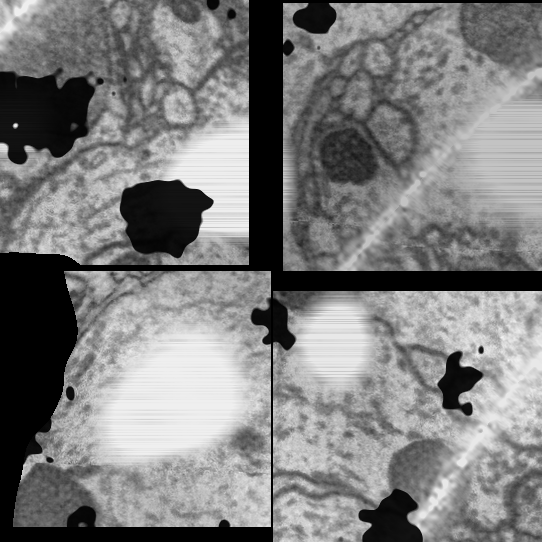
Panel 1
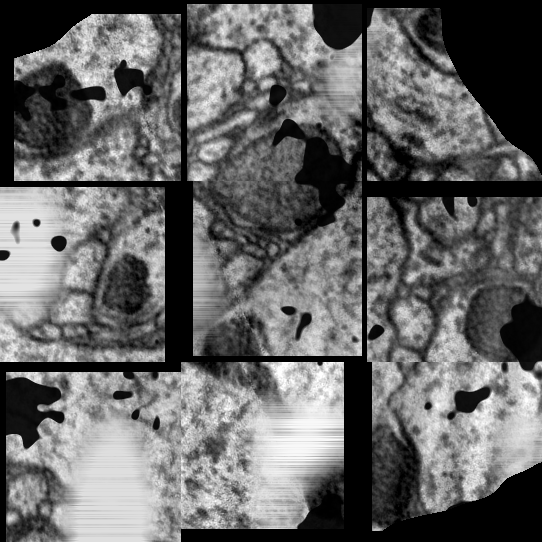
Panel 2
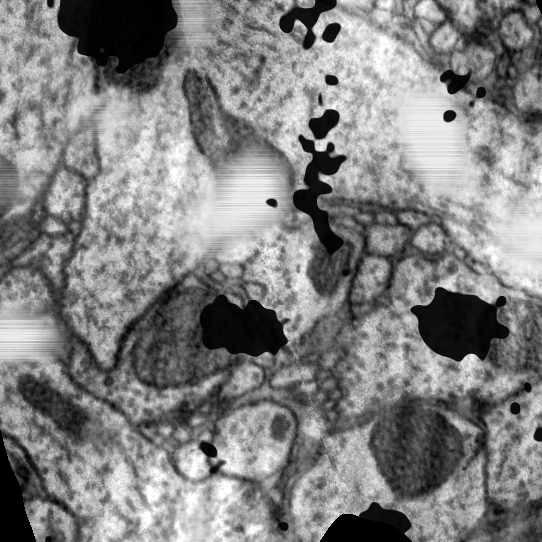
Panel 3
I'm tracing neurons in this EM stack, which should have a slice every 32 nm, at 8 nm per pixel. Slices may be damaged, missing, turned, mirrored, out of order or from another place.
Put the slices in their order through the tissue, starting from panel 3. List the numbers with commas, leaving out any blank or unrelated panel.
3, 2, 1

